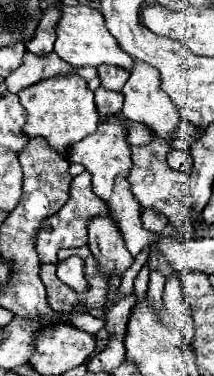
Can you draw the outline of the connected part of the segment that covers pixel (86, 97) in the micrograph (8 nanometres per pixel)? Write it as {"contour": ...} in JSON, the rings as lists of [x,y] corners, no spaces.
{"contour":[[[72,74],[72,78],[48,78],[36,86],[20,90],[18,96],[26,110],[26,124],[22,126],[22,134],[28,138],[42,136],[62,158],[68,158],[72,144],[80,142],[98,128],[100,114],[94,104],[94,94],[88,90],[86,80],[78,74]]]}

